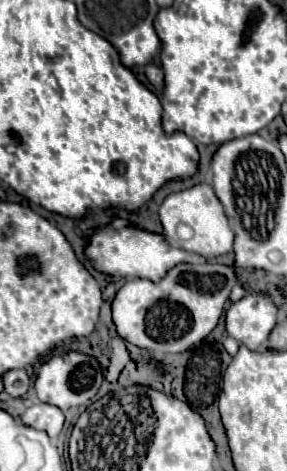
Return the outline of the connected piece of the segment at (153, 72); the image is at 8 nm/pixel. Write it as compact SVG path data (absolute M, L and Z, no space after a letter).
M147 65L145 67L145 75L147 75L147 79L149 79L149 83L155 87L155 89L159 89L159 91L163 91L163 85L165 85L165 77L163 77L163 71L161 71L161 67L157 67L157 65Z

